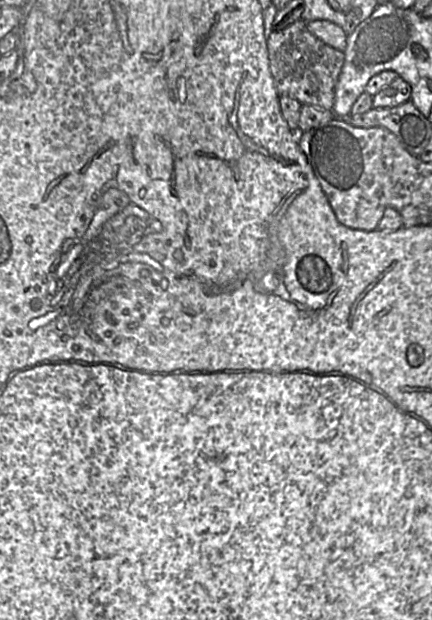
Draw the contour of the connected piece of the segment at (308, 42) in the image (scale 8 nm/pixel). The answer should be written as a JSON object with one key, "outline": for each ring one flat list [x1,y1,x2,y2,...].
{"outline":[[300,19,282,31,273,31,267,39,269,68,280,96,286,95,302,105,332,110,335,87,345,61,345,52,318,39]]}

